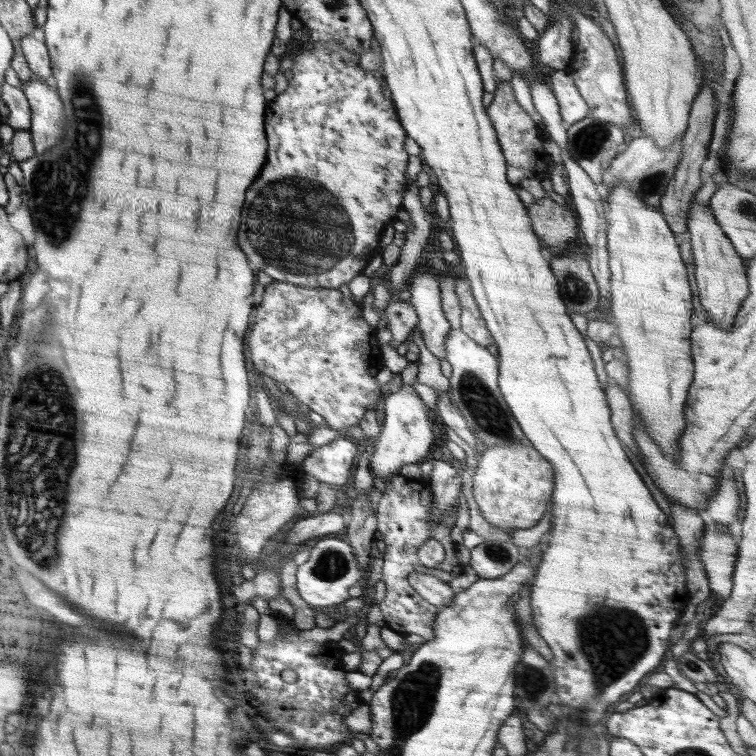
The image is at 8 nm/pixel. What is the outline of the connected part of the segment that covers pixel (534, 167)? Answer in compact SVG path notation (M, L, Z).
M500 82L496 84L496 90L493 92L494 98L490 106L486 108L490 122L494 126L494 132L500 144L500 150L506 160L507 180L512 186L520 184L521 180L526 178L541 178L548 171L551 158L544 150L544 136L530 115L516 101L512 84L510 82Z

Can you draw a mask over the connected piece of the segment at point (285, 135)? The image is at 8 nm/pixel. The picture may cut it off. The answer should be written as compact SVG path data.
M316 41L312 44L312 48L301 47L293 58L294 64L290 69L290 72L293 72L293 78L288 80L286 89L270 102L270 110L266 108L268 158L266 158L266 164L262 168L258 180L246 192L248 196L246 196L246 202L242 208L242 224L240 224L240 232L238 232L238 242L240 242L240 248L244 250L244 254L248 256L248 260L254 262L258 266L258 270L266 272L273 279L303 287L338 289L342 284L349 283L355 276L363 274L366 264L380 254L380 242L384 230L401 211L406 193L411 188L408 178L406 178L409 154L404 149L404 140L408 137L407 132L396 114L394 101L384 96L383 83L378 82L372 71L362 69L358 58L358 53L348 51L338 41Z

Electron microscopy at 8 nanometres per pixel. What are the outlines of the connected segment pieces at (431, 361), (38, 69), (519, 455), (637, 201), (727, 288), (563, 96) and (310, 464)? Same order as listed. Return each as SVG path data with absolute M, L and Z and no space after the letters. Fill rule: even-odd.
M419 328L415 330L414 333L411 334L411 338L420 349L419 359L417 360L418 374L416 376L418 383L426 384L426 386L436 388L436 390L448 392L450 379L440 371L440 359L436 358L436 356L426 348L421 336L421 330L419 330Z
M35 27L32 33L26 33L22 37L21 48L34 76L44 79L51 87L54 87L51 60L42 27Z
M529 444L489 446L478 459L473 476L473 496L481 515L508 534L534 526L544 516L554 490L552 464Z
M620 183L615 187L605 204L607 219L607 249L611 272L610 294L612 313L616 322L616 333L624 349L628 362L628 392L633 410L644 422L644 430L654 440L653 444L674 464L680 462L680 436L684 432L686 419L686 400L693 380L693 360L691 355L691 332L693 304L692 290L687 279L686 264L681 259L679 246L668 223L658 209L652 209L640 198L632 195L627 185Z
M692 202L687 218L687 239L691 242L695 264L695 281L697 282L702 309L706 312L709 322L716 326L717 331L727 332L734 326L734 318L740 311L741 304L749 293L748 278L742 257L736 254L734 246L721 232L712 210L700 207Z
M557 70L554 74L549 73L548 82L558 99L564 127L569 129L589 115L590 107L578 92L573 78L566 70Z
M348 436L336 437L330 444L311 452L301 462L303 470L319 482L328 483L339 490L349 486L350 470L358 454L357 445L358 443Z

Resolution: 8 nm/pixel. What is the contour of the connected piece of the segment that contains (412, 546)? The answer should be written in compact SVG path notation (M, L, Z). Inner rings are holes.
M400 473L390 477L379 489L376 497L376 518L378 519L377 531L383 536L386 548L380 559L382 565L381 579L386 583L386 596L374 608L375 614L381 623L406 638L406 634L419 634L426 640L434 638L434 618L437 608L430 604L422 595L416 593L408 582L408 574L420 572L440 578L442 582L450 582L464 572L465 564L460 563L456 557L458 544L452 541L450 531L456 522L456 513L448 511L438 519L438 525L430 525L430 508L434 502L434 495L430 485L422 480L409 479ZM429 538L435 538L445 550L445 558L436 569L427 569L418 560L418 549Z

